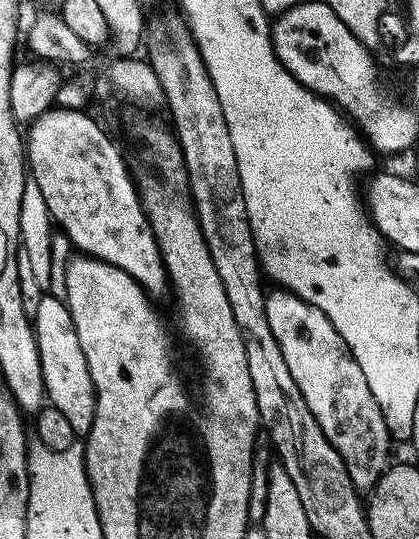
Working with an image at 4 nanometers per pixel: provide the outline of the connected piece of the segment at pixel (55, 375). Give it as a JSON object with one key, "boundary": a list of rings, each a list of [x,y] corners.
{"boundary":[[[45,293],[34,317],[34,329],[47,401],[66,416],[77,436],[87,436],[96,419],[96,389],[90,380],[90,368],[86,368],[86,356],[82,356],[82,344],[78,344],[78,332],[74,332],[67,302]]]}

